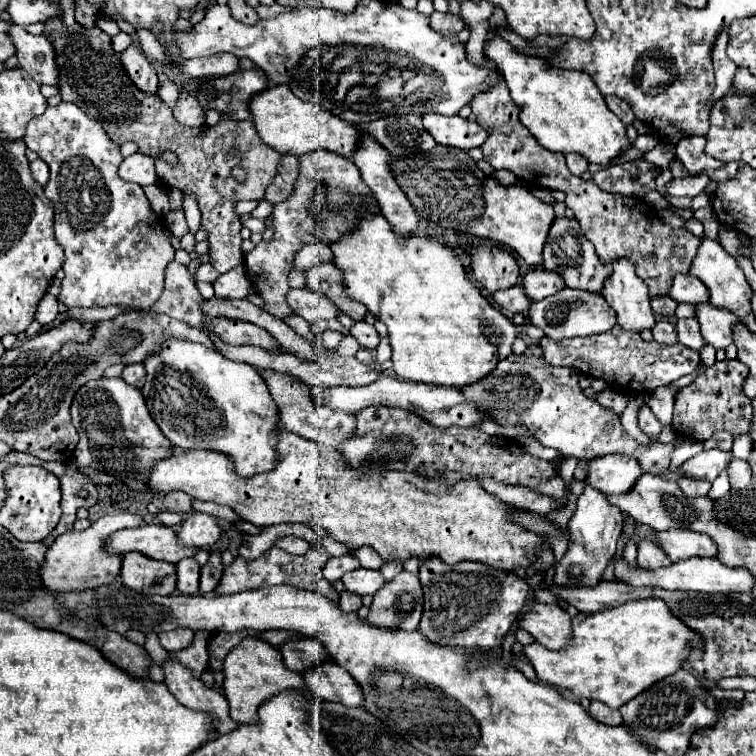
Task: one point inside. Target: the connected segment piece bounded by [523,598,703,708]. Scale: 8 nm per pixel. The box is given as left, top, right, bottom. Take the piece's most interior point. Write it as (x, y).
(614, 655)

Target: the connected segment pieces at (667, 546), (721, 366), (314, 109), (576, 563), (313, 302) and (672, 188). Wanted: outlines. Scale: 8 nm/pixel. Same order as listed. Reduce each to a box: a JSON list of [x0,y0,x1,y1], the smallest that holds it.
[[655,530,715,560],[673,360,753,442],[249,84,357,156],[555,486,623,586],[287,288,341,324],[667,174,709,198]]

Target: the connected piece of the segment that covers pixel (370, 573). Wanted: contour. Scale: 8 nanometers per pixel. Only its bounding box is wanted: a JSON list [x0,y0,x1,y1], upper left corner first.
[341,568,385,596]

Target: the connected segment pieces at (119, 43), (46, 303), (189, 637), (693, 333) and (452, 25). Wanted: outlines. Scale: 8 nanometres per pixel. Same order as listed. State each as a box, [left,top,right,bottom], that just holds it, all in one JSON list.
[[111,32,131,54],[35,294,59,326],[159,628,193,652],[677,318,703,350],[431,12,467,34]]

